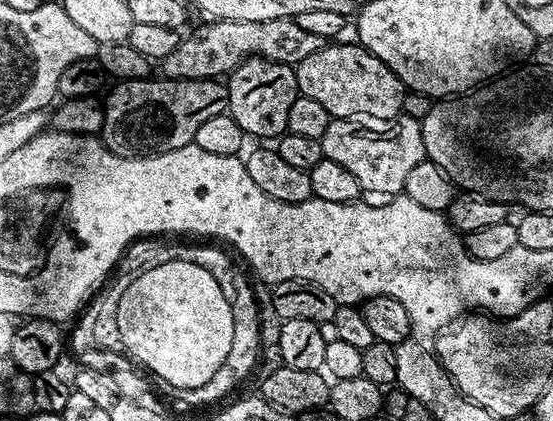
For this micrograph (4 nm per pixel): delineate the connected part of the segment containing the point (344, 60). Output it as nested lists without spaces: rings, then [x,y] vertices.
[[[328,44],[320,51],[313,52],[311,56],[305,56],[305,60],[301,60],[298,66],[294,67],[300,95],[320,102],[325,107],[325,112],[329,112],[332,118],[352,118],[353,116],[377,116],[377,120],[398,118],[403,113],[405,93],[403,81],[386,64],[377,60],[377,56],[373,56],[362,46],[335,45],[339,44]]]

